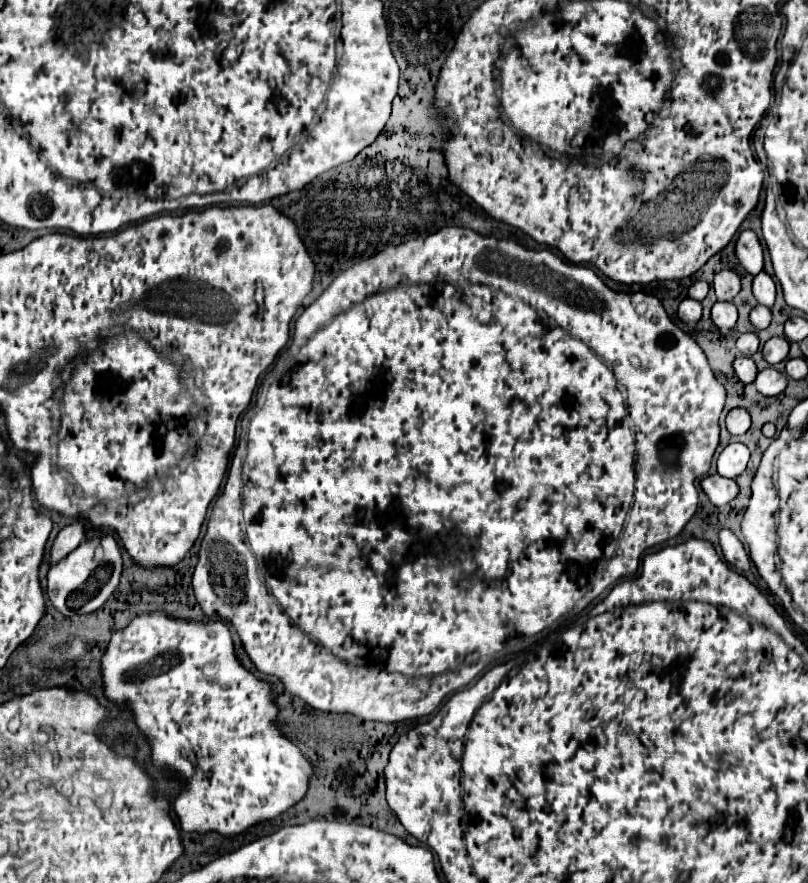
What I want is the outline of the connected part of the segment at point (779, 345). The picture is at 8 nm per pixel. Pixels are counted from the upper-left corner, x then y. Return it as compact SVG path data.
M771 338L763 344L763 358L769 362L769 364L779 364L787 352L789 352L789 342L785 338Z

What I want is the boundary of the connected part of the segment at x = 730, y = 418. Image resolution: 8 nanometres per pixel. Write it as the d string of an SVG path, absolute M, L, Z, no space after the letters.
M745 408L729 410L729 414L725 418L725 426L727 426L729 434L745 434L749 430L749 426L751 426L749 412Z

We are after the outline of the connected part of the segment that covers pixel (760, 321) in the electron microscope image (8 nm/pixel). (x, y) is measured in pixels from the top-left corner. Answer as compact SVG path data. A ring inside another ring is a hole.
M755 306L753 310L751 310L751 314L749 314L749 320L751 320L751 324L757 328L757 330L763 330L763 328L767 328L769 326L769 322L771 322L771 310L767 308L767 306Z

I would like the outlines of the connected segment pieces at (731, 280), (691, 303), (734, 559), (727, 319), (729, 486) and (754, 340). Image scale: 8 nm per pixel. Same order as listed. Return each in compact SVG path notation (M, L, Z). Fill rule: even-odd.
M721 270L715 274L713 288L715 288L717 300L733 300L741 290L741 282L733 270Z
M685 298L681 304L679 304L679 310L677 310L677 316L679 320L683 322L697 322L701 318L701 302L693 300L693 298Z
M721 530L719 532L719 544L721 544L721 550L723 550L725 560L731 566L735 566L737 570L749 570L749 566L751 566L749 554L743 548L741 540L731 530Z
M715 302L711 308L711 320L719 330L731 330L737 322L737 308L733 302Z
M709 474L701 480L701 488L703 492L709 496L709 500L717 506L717 508L723 508L725 504L729 504L735 494L737 494L737 484L735 480L729 480L729 478L723 478L719 474Z
M747 332L747 334L741 334L737 338L737 350L745 356L753 356L759 348L759 338L753 334L753 332Z

